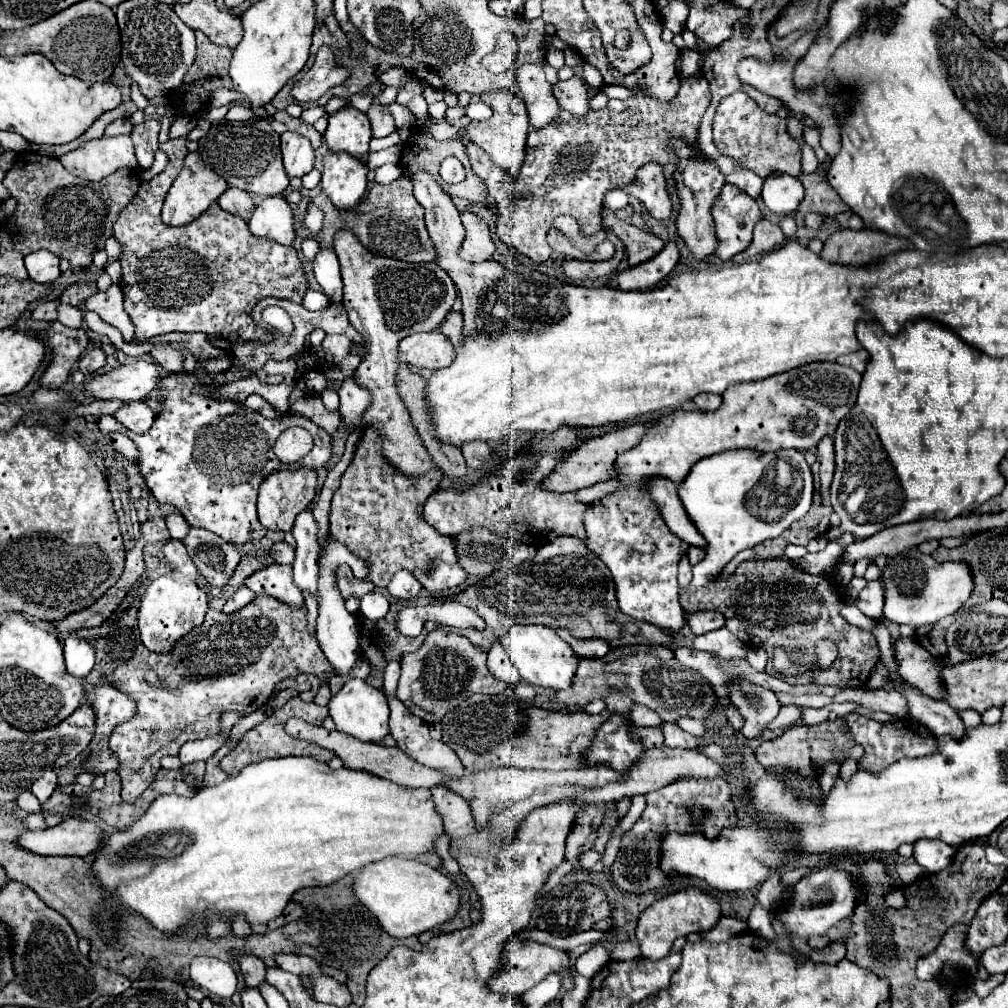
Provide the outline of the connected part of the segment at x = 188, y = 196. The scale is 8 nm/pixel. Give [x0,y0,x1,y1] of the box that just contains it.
[162,153,228,225]

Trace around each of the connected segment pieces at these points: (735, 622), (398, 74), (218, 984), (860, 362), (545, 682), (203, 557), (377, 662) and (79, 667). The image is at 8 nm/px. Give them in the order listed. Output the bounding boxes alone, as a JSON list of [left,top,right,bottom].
[[680,559,880,685],[380,68,407,87],[190,957,236,997],[836,349,868,373],[504,625,578,691],[182,527,240,587],[358,597,436,689],[64,633,94,677]]

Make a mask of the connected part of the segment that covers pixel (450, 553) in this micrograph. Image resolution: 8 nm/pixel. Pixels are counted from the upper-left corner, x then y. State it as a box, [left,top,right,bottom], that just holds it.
[330,427,466,591]

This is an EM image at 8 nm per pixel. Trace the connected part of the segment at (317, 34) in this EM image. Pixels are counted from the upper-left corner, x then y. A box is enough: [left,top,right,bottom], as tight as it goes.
[302,25,336,70]

